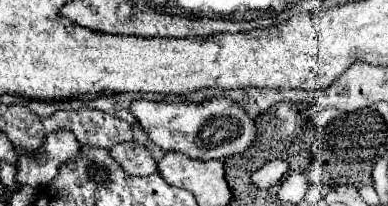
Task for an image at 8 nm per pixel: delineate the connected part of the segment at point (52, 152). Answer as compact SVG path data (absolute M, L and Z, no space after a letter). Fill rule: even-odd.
M68 129L50 133L44 141L44 147L38 153L38 159L28 159L20 155L20 165L16 169L16 181L20 185L28 183L32 187L46 187L58 175L58 169L78 157L80 143L74 133Z

